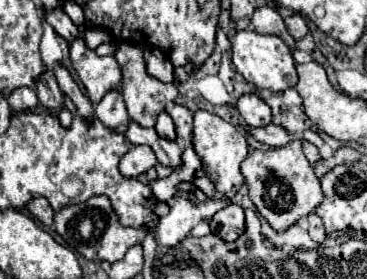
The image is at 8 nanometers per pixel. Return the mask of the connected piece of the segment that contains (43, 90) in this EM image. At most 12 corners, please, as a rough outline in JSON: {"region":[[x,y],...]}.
{"region":[[52,71],[38,79],[38,101],[50,111],[64,107]]}

